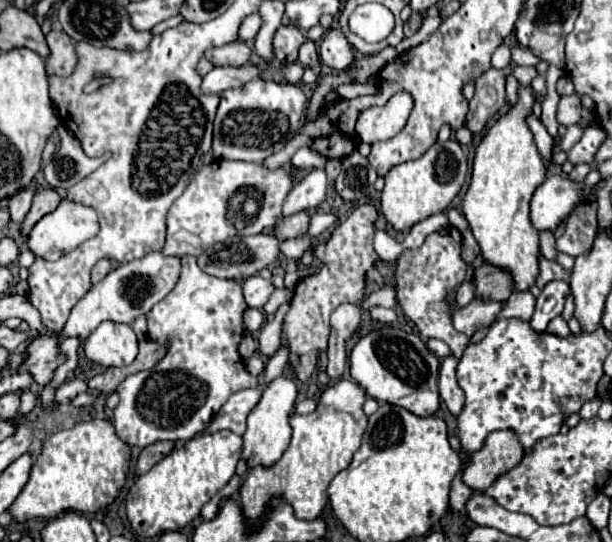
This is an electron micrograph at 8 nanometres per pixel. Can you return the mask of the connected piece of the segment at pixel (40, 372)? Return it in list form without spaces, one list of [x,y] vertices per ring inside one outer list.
[[[42,335],[28,345],[28,361],[20,365],[20,373],[32,373],[36,383],[46,385],[62,361],[64,355],[60,355],[60,341],[52,335]]]

